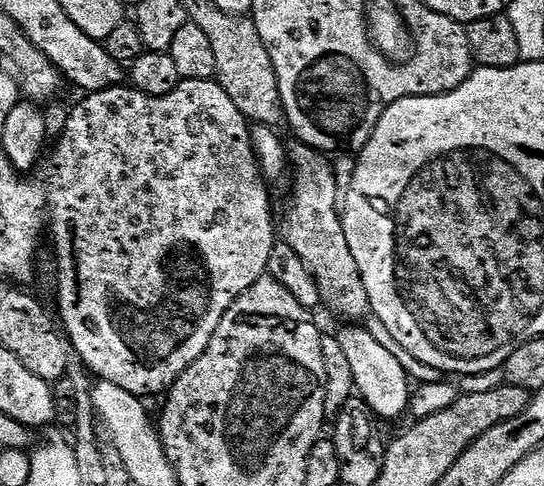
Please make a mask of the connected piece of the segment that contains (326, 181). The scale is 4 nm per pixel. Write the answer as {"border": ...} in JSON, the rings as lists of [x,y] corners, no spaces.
{"border":[[[294,138],[291,141],[285,149],[289,171],[294,171],[294,189],[290,192],[286,221],[280,224],[281,231],[282,228],[286,231],[285,243],[302,259],[316,286],[320,286],[324,308],[343,316],[346,322],[365,321],[371,315],[370,299],[368,290],[364,290],[364,278],[360,278],[360,266],[356,266],[348,238],[344,238],[342,214],[336,208],[337,182],[331,157],[302,140]]]}

